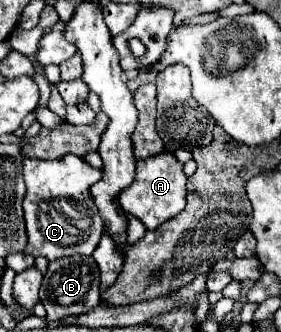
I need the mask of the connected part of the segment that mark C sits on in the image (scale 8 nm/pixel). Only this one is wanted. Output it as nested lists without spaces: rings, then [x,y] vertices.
[[[65,154],[57,160],[27,158],[23,164],[23,178],[27,186],[23,210],[29,236],[25,252],[33,256],[45,256],[49,260],[57,260],[61,256],[71,254],[91,256],[103,236],[101,216],[97,212],[97,206],[91,204],[89,194],[89,188],[97,180],[101,180],[101,168],[93,168],[83,158],[73,154]]]

